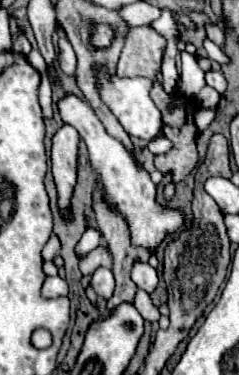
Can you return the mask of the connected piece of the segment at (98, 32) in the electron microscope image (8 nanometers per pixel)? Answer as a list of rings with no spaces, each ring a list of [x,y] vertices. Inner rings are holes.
[[[104,23],[92,25],[90,43],[94,49],[106,49],[112,45],[112,41],[114,41],[114,29],[110,25],[104,25]]]

